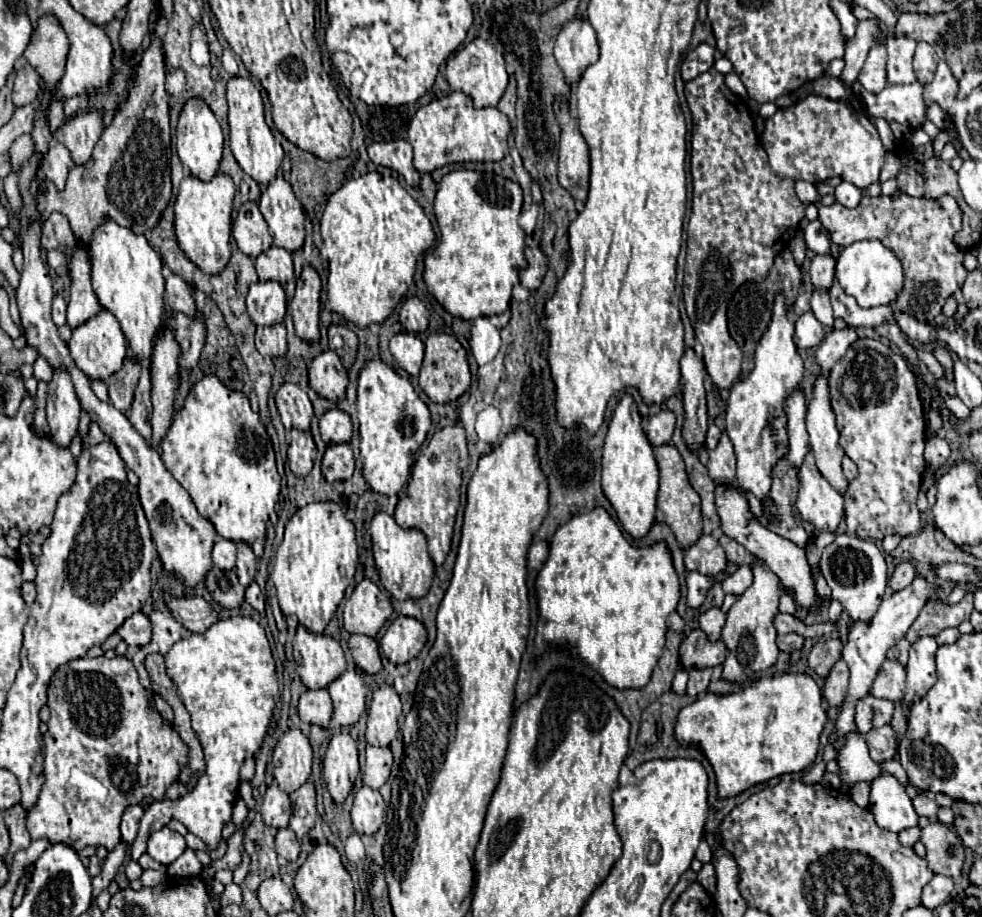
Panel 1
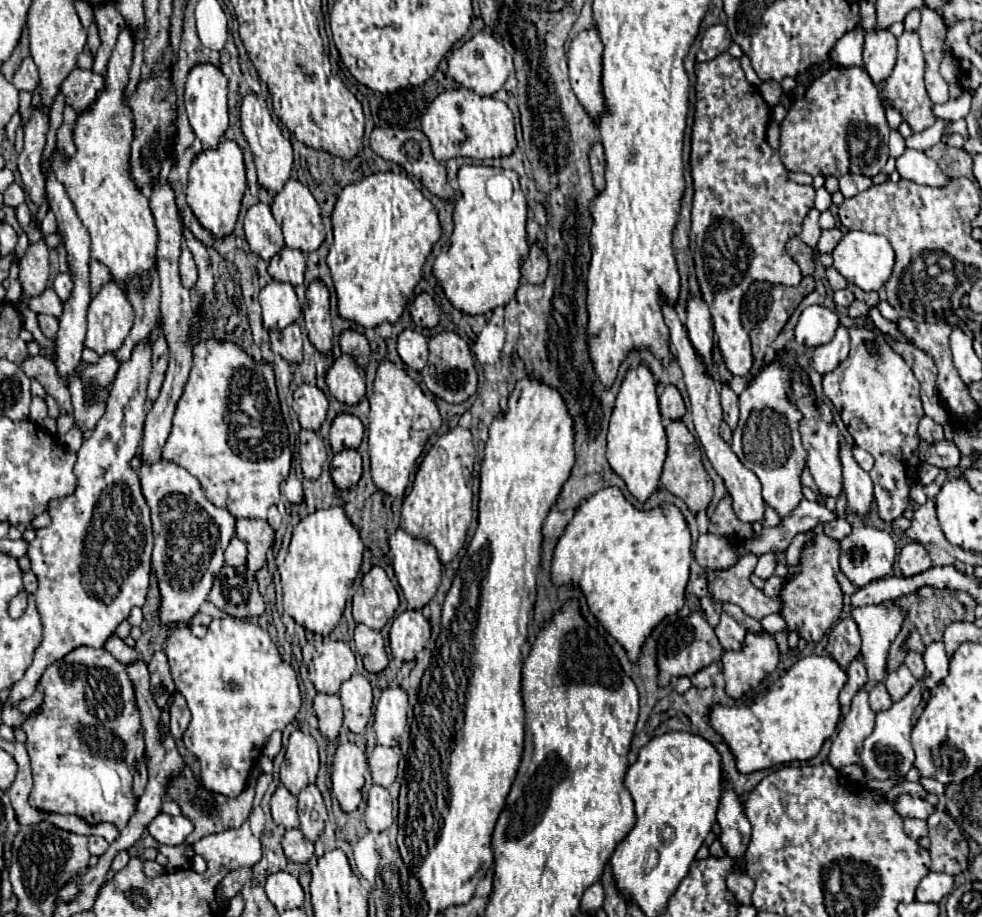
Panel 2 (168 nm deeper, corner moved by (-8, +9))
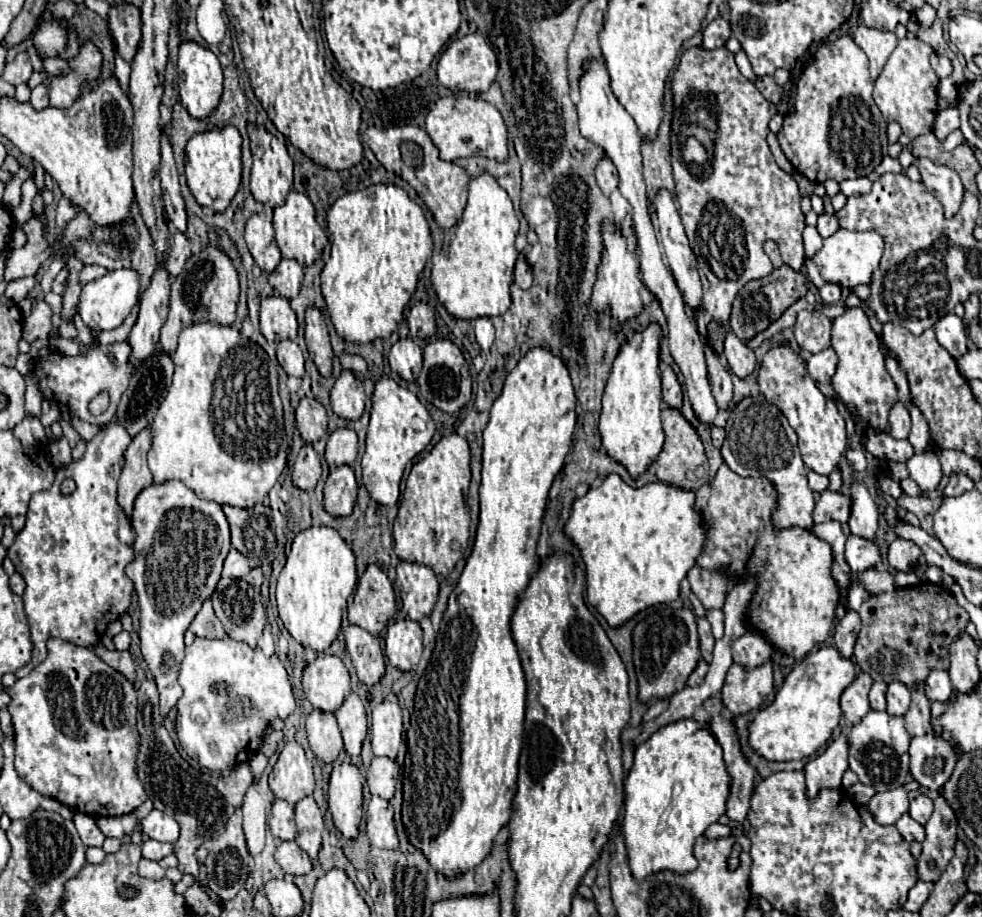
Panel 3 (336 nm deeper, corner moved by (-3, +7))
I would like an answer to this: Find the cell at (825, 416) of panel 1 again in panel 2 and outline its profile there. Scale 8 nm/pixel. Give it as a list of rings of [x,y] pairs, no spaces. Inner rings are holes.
[[[842,442],[840,446],[842,460],[842,478],[844,478],[844,494],[848,498],[848,510],[854,518],[864,520],[872,508],[872,480],[868,472],[864,472],[856,460],[852,458],[852,448]]]

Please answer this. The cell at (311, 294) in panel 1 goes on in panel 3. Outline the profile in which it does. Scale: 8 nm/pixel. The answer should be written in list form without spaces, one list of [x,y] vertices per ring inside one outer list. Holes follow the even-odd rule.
[[[309,306],[305,310],[305,342],[307,342],[309,356],[315,362],[315,366],[319,368],[319,372],[323,376],[329,376],[333,350],[331,350],[325,318],[323,318],[321,310],[315,306]]]

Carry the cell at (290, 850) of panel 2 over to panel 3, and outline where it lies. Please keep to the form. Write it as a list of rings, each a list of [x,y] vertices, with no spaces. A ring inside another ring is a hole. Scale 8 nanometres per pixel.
[[[287,840],[287,842],[279,844],[279,848],[275,852],[275,860],[279,862],[279,866],[287,874],[299,876],[299,874],[311,872],[311,858],[293,840]]]

